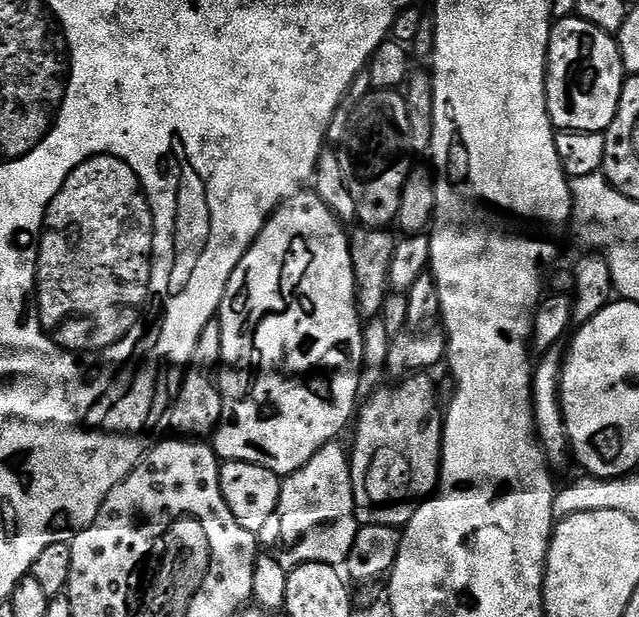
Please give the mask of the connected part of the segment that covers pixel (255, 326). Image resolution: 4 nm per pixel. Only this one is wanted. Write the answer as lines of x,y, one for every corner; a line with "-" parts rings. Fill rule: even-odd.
303,190
295,196
289,196
278,209
270,215
266,225
246,251
244,258
232,270
228,286
224,290
222,304
218,307
217,324
222,328
222,358
220,361
220,379
217,381
218,392
222,396
222,417
212,433
212,447
219,461
235,460
252,462
272,470
280,478
292,475
313,458
325,444
337,441
338,435
355,419
356,409
360,404
358,392
362,388
362,355
364,342
362,333
364,321
358,314
358,303
354,297
354,271
350,253
350,237
347,229
334,217
332,210
324,206
322,199
313,190

